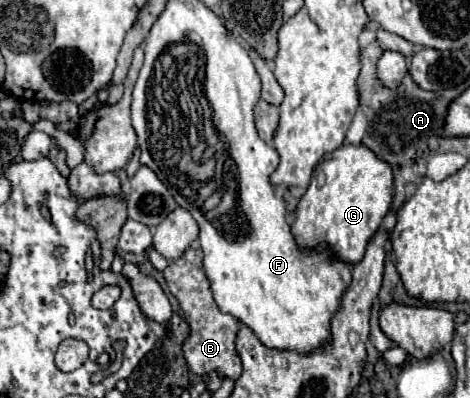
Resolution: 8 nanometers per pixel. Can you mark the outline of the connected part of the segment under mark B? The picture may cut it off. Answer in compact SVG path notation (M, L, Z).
M189 247L179 259L171 261L165 267L163 277L171 295L179 301L183 317L189 325L189 335L183 341L183 357L189 365L189 371L201 377L217 371L221 377L237 381L241 377L241 359L235 349L235 337L239 327L231 315L219 311L213 299L209 279L203 271L203 251L199 247Z

